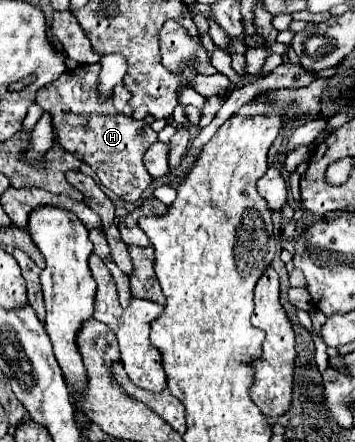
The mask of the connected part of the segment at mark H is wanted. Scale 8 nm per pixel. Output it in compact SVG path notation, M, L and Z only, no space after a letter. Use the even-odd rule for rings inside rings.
M100 63L78 65L76 69L62 73L62 77L52 85L42 87L36 93L36 103L52 115L54 135L62 149L86 161L96 171L100 183L120 199L136 203L152 183L142 157L146 149L156 143L156 131L152 131L146 121L136 121L118 113L112 105L112 97L100 99L98 73Z

